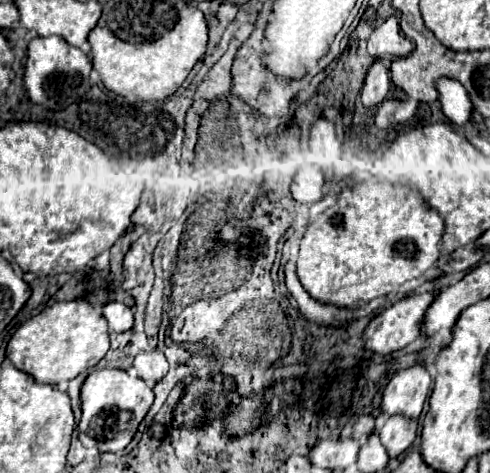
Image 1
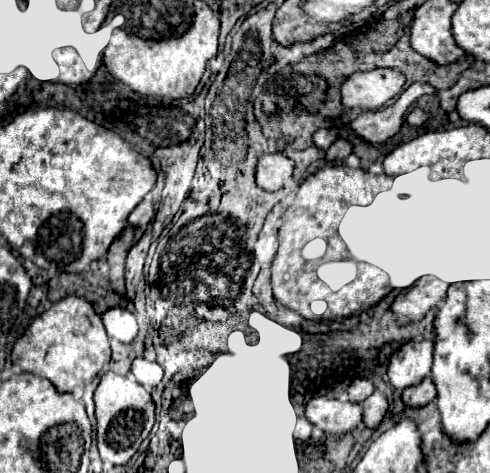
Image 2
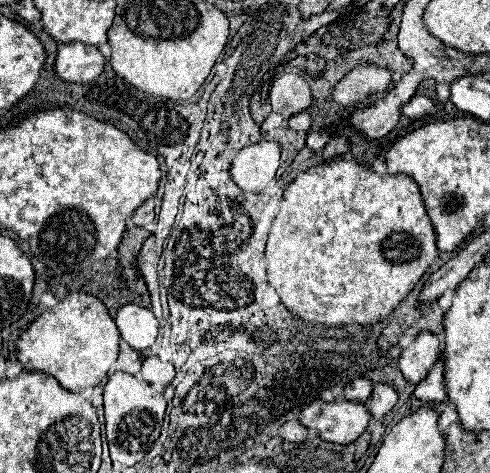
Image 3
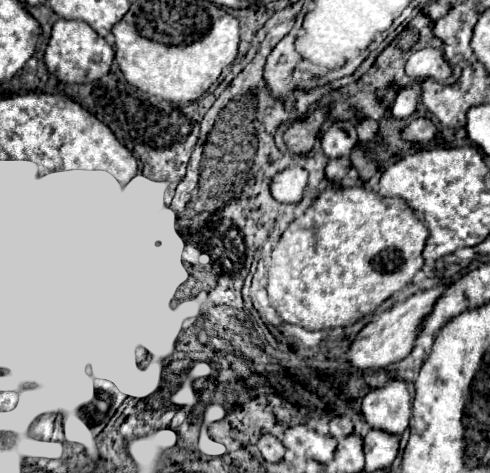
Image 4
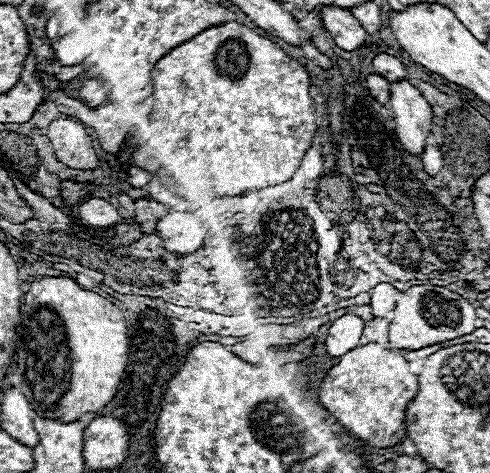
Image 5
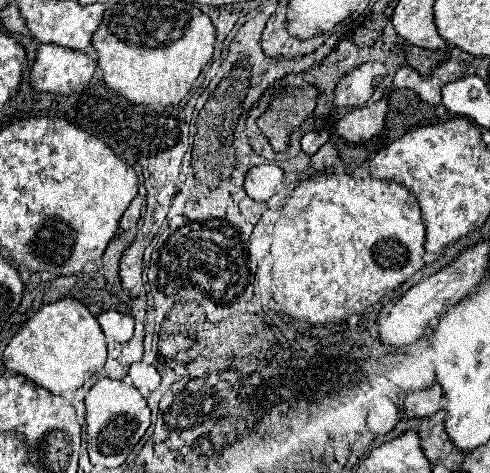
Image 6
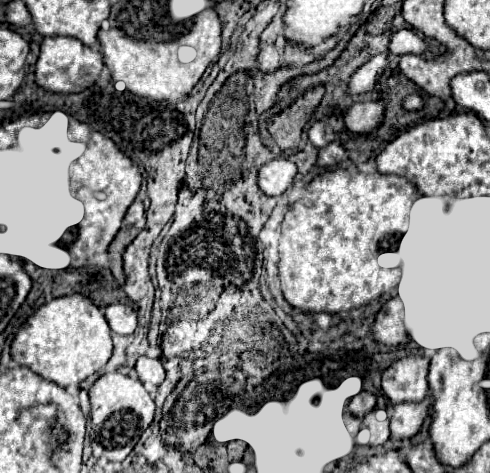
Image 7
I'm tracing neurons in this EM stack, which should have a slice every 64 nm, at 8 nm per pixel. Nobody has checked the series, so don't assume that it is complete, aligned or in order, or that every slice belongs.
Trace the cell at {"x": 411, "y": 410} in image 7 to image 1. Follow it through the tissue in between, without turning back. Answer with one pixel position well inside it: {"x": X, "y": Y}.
{"x": 400, "y": 434}

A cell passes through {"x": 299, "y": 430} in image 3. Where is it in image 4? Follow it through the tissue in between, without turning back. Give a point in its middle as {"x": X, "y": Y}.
{"x": 271, "y": 447}

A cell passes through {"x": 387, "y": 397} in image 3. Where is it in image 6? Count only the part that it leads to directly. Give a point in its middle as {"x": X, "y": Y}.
{"x": 383, "y": 413}

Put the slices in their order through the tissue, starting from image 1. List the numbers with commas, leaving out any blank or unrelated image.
1, 4, 7, 6, 2, 5, 3

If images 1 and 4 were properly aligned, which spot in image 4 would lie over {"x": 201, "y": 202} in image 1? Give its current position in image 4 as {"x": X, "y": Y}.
{"x": 184, "y": 202}

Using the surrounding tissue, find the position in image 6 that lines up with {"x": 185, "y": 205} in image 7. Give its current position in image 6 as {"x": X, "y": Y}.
{"x": 177, "y": 211}

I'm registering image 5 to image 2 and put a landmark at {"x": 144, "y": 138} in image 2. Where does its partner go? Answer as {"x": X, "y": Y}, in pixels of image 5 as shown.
{"x": 171, "y": 359}

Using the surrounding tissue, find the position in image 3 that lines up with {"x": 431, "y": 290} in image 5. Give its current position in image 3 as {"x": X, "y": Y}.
{"x": 154, "y": 423}

